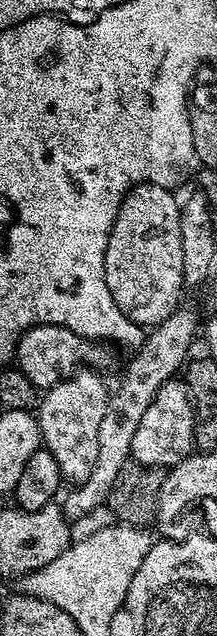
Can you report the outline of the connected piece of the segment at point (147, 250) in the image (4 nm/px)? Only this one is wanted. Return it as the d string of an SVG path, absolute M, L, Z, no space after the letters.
M151 182L133 186L123 198L108 248L104 252L104 280L112 300L137 326L159 326L183 301L183 253L180 218L182 207L171 191Z

